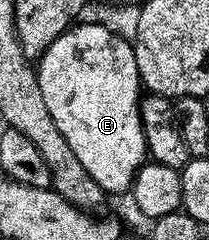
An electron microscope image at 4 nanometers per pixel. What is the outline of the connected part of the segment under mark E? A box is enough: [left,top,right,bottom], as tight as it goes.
[36,22,147,193]

